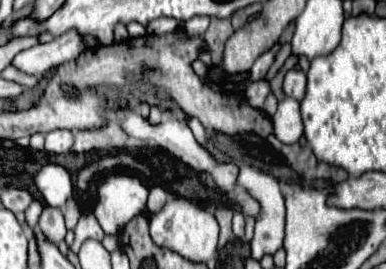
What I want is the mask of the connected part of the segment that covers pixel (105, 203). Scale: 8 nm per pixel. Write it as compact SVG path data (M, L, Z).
M111 175L99 189L101 199L97 201L95 217L105 235L119 235L133 217L145 213L149 191L137 177Z

